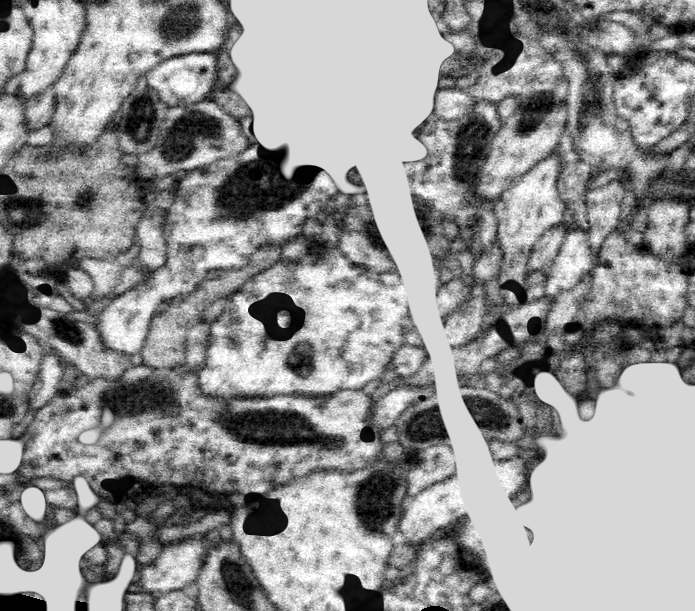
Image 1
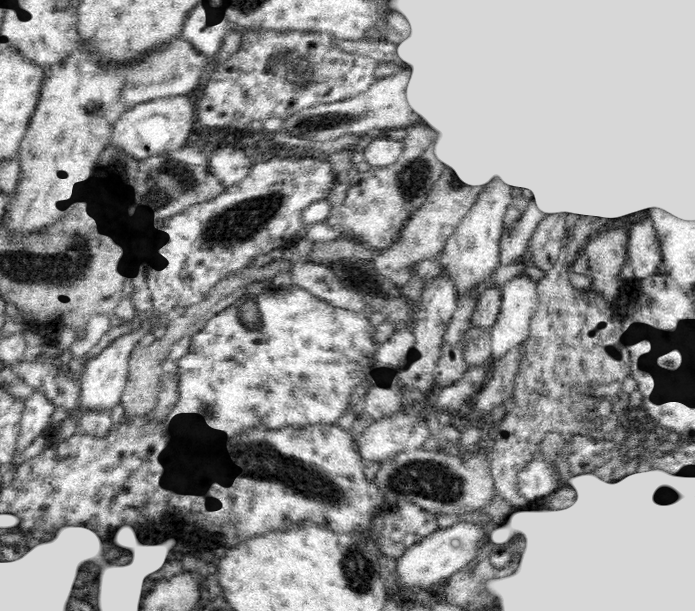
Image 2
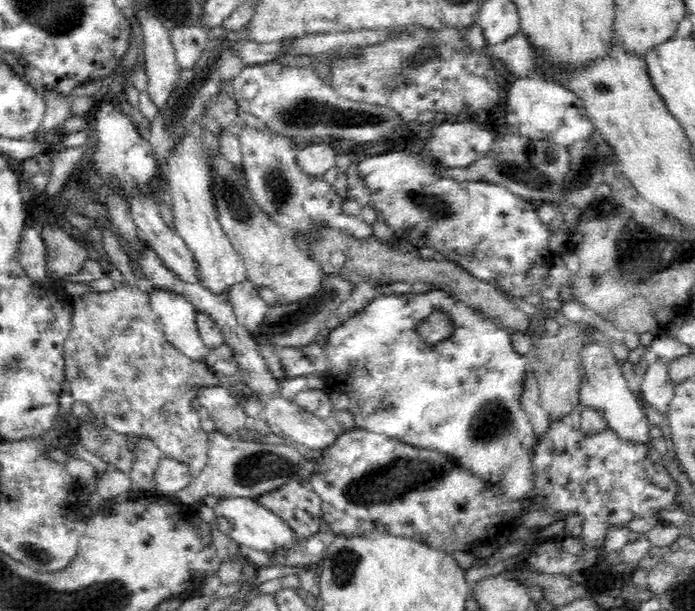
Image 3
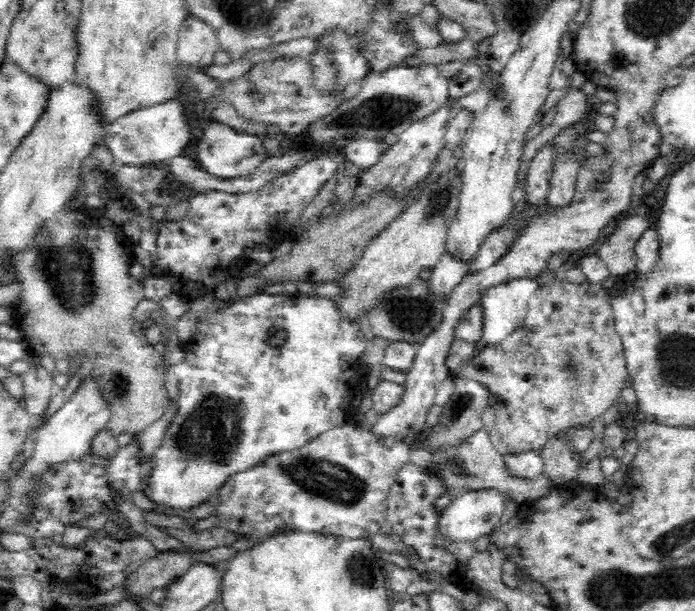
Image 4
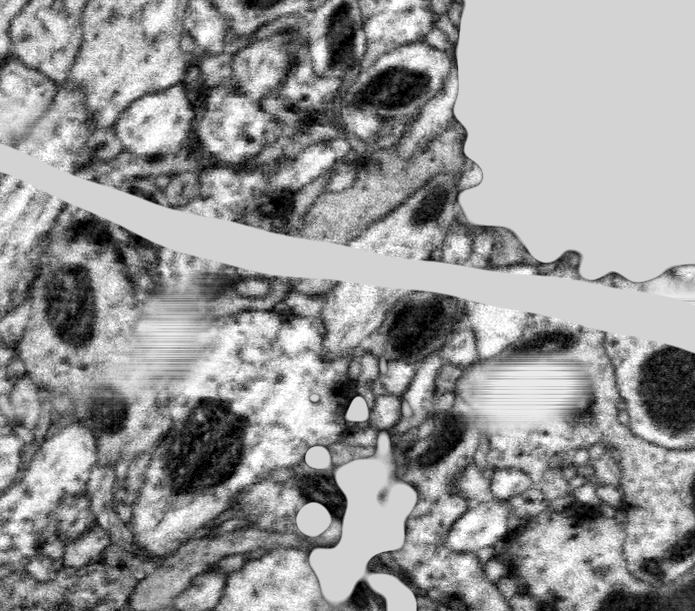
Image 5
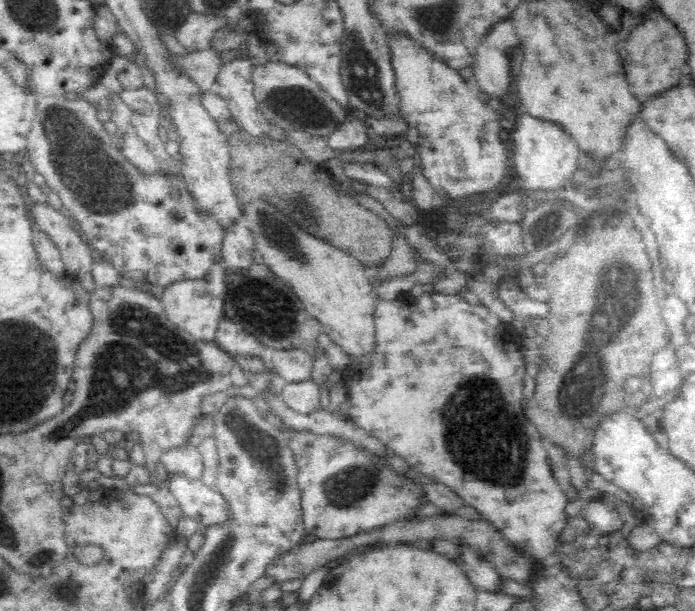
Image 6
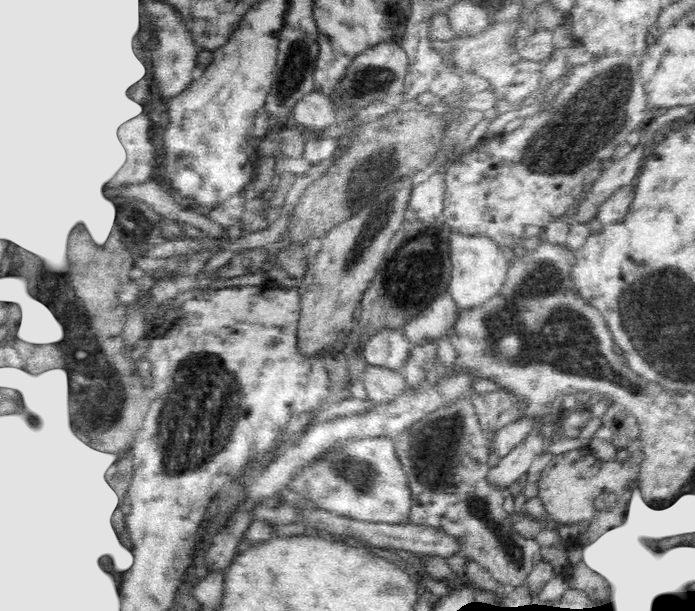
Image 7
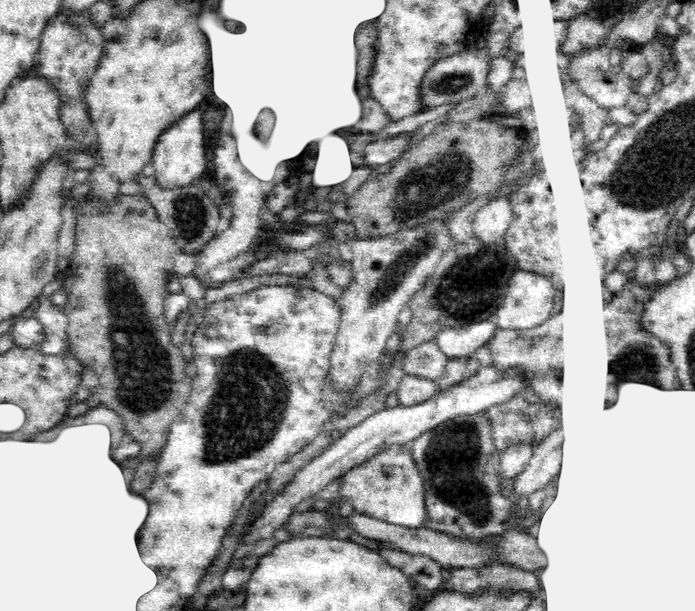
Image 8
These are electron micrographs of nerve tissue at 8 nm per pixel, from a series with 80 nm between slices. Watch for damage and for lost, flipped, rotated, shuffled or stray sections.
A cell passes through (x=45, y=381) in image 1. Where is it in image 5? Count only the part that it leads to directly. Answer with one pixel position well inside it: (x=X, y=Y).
(x=24, y=398)

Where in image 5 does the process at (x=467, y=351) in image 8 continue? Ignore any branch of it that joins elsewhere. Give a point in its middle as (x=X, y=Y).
(x=461, y=350)

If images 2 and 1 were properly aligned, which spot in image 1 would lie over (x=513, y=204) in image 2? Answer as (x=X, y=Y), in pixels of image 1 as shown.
(x=574, y=163)

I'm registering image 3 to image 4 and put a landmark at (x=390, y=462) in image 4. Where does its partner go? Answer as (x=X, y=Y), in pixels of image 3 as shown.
(x=313, y=465)

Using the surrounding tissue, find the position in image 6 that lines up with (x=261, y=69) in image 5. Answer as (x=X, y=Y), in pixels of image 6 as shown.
(x=440, y=97)

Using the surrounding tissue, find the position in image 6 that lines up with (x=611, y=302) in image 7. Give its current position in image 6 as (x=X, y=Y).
(x=68, y=346)

